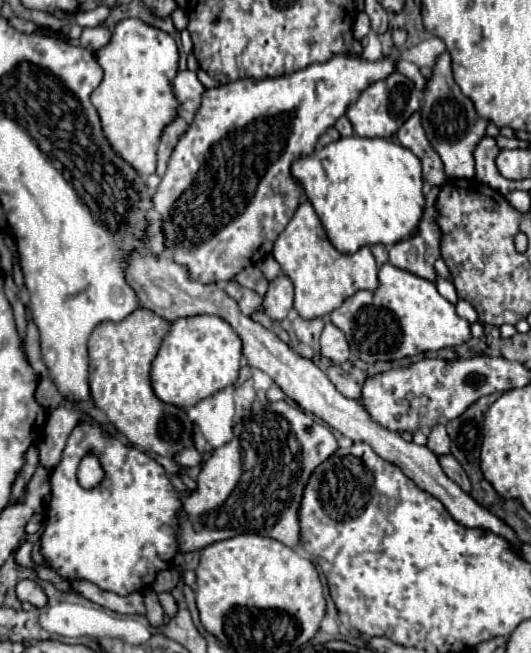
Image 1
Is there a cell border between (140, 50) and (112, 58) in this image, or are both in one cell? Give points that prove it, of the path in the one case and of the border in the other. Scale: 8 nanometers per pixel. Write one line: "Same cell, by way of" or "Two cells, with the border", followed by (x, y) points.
Same cell, by way of (124, 44)

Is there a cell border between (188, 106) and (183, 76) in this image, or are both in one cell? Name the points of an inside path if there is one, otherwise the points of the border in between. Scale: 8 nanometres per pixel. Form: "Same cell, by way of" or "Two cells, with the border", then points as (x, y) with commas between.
Same cell, by way of (196, 101), (188, 92)

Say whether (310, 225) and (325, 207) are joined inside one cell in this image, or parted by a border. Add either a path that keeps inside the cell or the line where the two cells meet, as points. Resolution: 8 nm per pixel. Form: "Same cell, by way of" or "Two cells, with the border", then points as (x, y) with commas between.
Two cells, with the border (307, 200), (312, 204), (316, 215), (320, 218), (330, 243), (341, 254), (354, 254), (358, 249), (370, 246)

